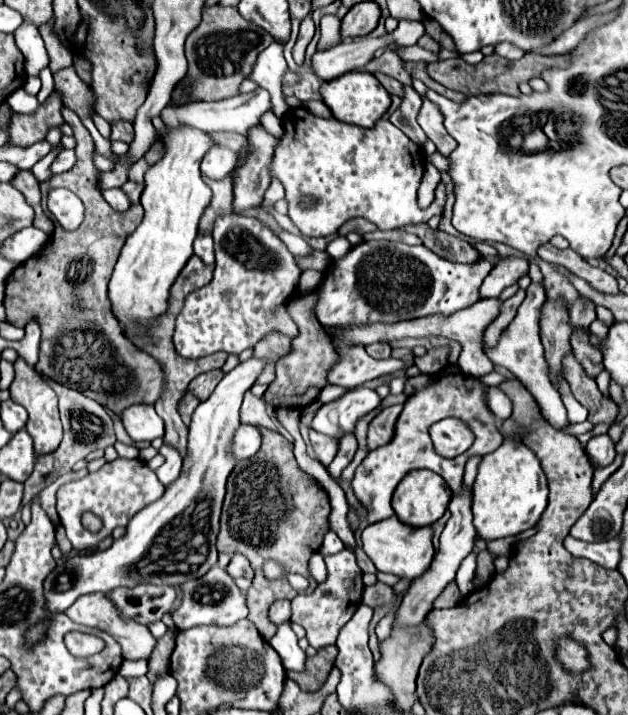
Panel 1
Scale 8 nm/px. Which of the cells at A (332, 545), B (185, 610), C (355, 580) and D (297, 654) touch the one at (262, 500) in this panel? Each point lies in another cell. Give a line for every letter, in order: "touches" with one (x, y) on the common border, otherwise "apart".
A: touches (323, 539)
B: touches (246, 605)
C: touches (312, 590)
D: touches (274, 634)

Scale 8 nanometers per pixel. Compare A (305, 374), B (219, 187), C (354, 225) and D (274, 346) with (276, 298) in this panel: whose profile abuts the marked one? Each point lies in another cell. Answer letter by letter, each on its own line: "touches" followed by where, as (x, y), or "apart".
A: touches (292, 317)
B: touches (218, 218)
C: apart
D: touches (272, 332)

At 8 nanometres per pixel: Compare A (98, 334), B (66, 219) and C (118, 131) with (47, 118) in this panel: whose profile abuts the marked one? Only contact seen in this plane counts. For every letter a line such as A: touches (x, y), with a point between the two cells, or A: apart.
A: touches (62, 114)
B: apart
C: apart

